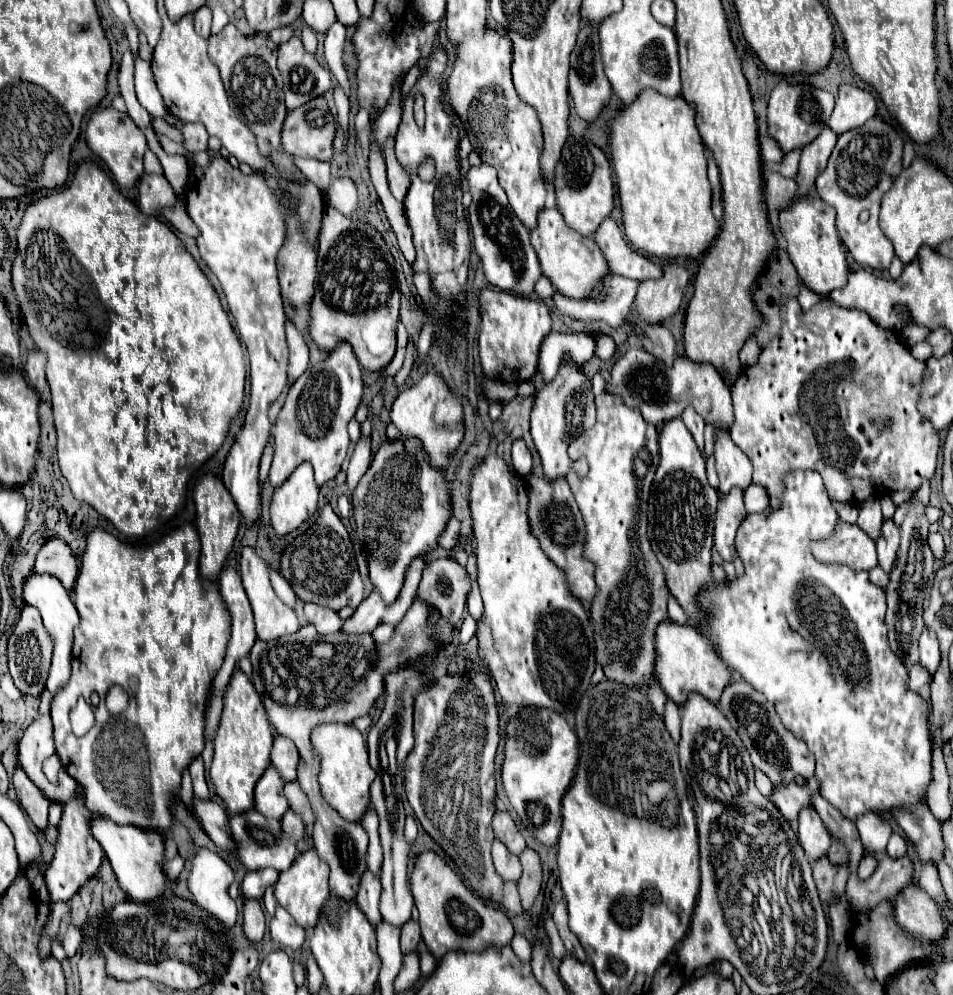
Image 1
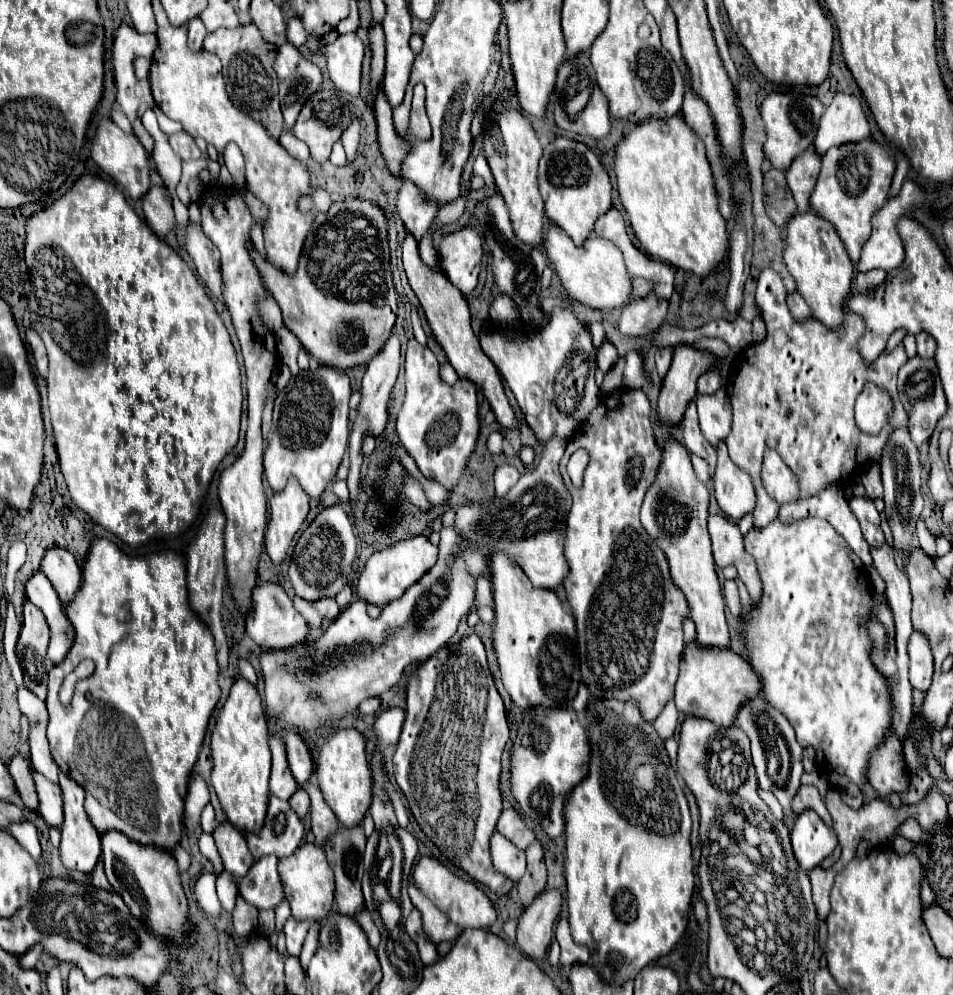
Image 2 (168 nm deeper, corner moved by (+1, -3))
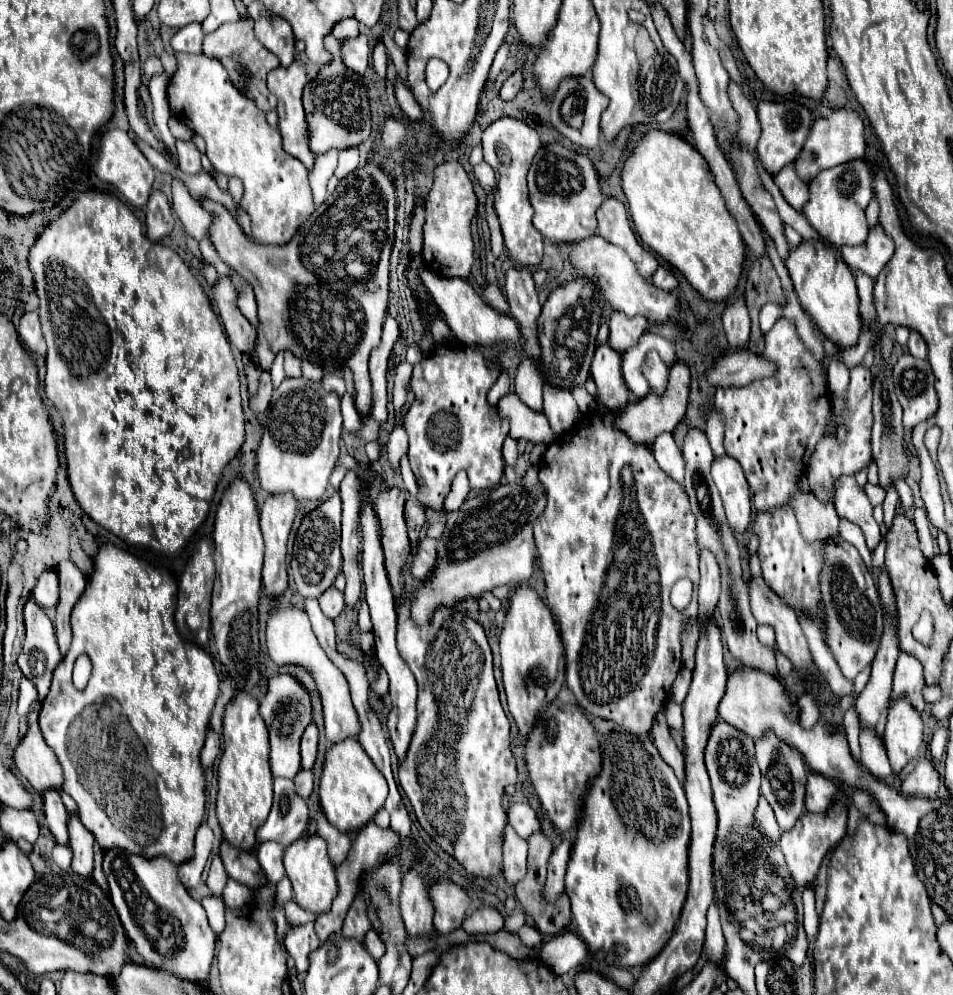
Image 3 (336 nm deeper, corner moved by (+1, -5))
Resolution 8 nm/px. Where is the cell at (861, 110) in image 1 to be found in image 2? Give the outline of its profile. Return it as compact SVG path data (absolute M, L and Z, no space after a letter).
M844 91L836 93L834 101L830 107L826 107L820 119L820 127L814 139L816 151L824 155L834 145L854 143L866 137L870 137L870 123L860 99Z

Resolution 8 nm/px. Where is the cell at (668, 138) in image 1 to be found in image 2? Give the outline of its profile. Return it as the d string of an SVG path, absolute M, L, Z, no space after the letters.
M682 115L672 117L648 117L638 123L616 147L614 171L618 179L618 193L628 213L634 237L642 249L668 265L680 267L696 275L708 275L718 263L726 259L728 231L726 221L718 211L718 199L714 195L714 179L706 159L706 147L700 137L688 127Z

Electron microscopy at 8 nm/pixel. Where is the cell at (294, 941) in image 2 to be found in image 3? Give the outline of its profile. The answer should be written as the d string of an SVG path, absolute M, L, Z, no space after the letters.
M314 923L292 927L286 933L284 943L286 943L286 949L288 949L290 957L296 961L298 975L302 977L304 971L308 969L308 957L310 957L310 953L320 947L320 941L318 941L316 931L314 931Z

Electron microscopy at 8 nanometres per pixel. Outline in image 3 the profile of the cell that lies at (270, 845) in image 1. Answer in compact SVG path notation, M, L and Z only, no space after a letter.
M274 779L274 805L266 823L258 829L256 839L278 841L284 847L292 845L304 833L308 823L308 805L294 791L294 781Z

